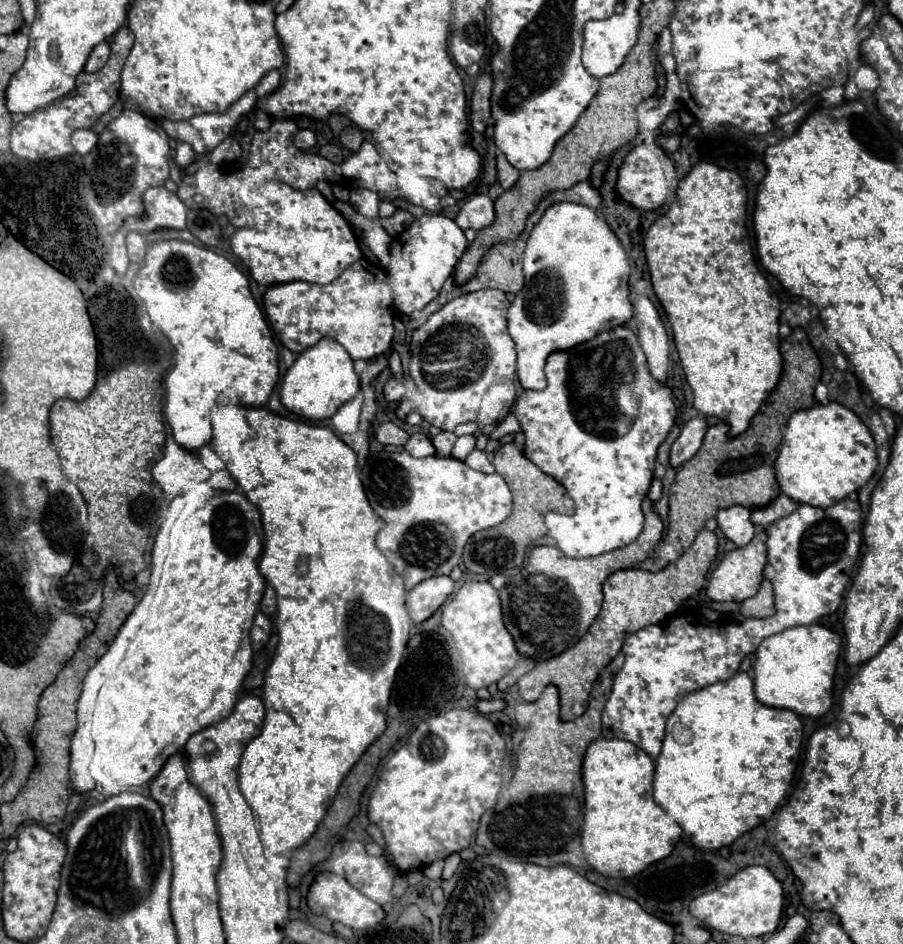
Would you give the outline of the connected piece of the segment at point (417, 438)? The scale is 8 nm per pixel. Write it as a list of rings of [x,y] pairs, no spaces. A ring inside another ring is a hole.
[[[418,433],[408,439],[408,443],[404,445],[404,449],[406,449],[412,457],[428,457],[428,455],[434,453],[434,447],[432,447],[432,443],[428,441],[428,437],[418,435]]]

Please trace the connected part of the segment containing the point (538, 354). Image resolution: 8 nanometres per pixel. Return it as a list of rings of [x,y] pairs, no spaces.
[[[574,201],[554,203],[544,211],[526,241],[522,269],[526,273],[526,283],[508,309],[508,333],[516,343],[516,376],[519,383],[524,389],[539,391],[546,387],[544,359],[550,351],[568,349],[576,343],[592,339],[604,329],[624,325],[631,319],[633,309],[628,281],[632,269],[622,241],[600,211]]]

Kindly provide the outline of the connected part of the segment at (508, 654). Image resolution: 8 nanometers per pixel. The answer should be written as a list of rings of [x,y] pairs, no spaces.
[[[466,581],[442,607],[442,625],[452,633],[462,657],[462,673],[474,689],[500,681],[520,659],[502,623],[500,599],[486,581]]]

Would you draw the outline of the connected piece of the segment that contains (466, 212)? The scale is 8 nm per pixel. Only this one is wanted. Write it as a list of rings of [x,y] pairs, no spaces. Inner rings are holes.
[[[474,195],[460,207],[454,221],[460,229],[476,229],[478,231],[478,229],[490,225],[492,219],[494,219],[492,201],[486,195]]]

